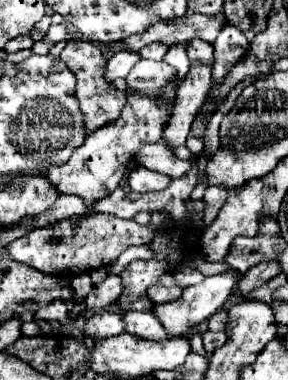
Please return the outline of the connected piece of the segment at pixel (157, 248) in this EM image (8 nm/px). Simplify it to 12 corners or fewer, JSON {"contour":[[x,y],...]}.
{"contour":[[185,200],[181,220],[151,214],[151,260],[133,260],[111,310],[147,312],[147,288],[195,258],[205,202]]}

